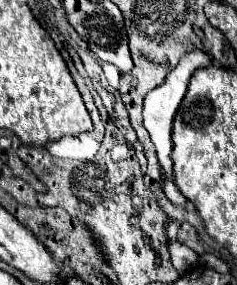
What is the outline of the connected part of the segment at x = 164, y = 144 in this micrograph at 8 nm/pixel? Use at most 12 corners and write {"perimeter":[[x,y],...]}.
{"perimeter":[[205,51],[185,53],[165,83],[149,91],[143,125],[165,173],[165,195],[179,205],[171,131],[191,73],[207,67]]}

